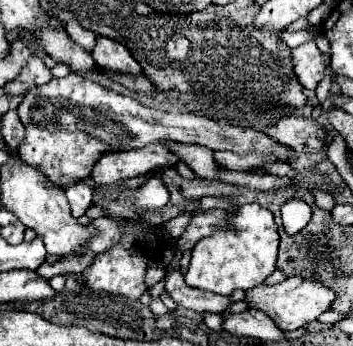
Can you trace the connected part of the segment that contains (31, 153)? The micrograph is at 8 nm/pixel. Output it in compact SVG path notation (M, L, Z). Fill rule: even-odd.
M69 74L65 78L53 78L45 86L39 86L23 98L23 102L17 108L21 122L25 124L25 142L19 146L19 156L31 166L37 166L43 174L51 178L53 184L59 186L69 186L75 184L83 178L89 176L95 160L103 152L113 152L113 150L131 150L131 148L143 148L153 142L163 142L163 140L173 140L173 142L183 142L183 144L201 144L211 150L233 150L237 154L247 154L251 150L257 152L273 152L279 160L289 160L289 150L281 144L277 144L273 138L265 136L259 130L253 128L239 128L239 126L221 126L211 118L197 116L191 112L179 112L175 106L167 108L149 108L133 100L131 96L117 94L113 90L107 90L93 82L89 76L81 74Z

